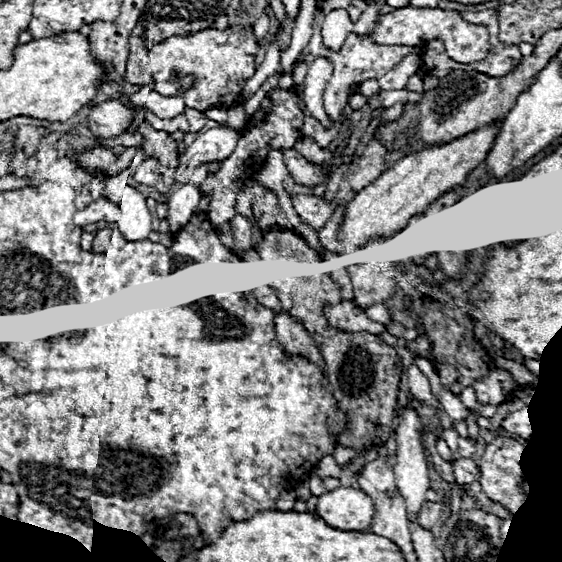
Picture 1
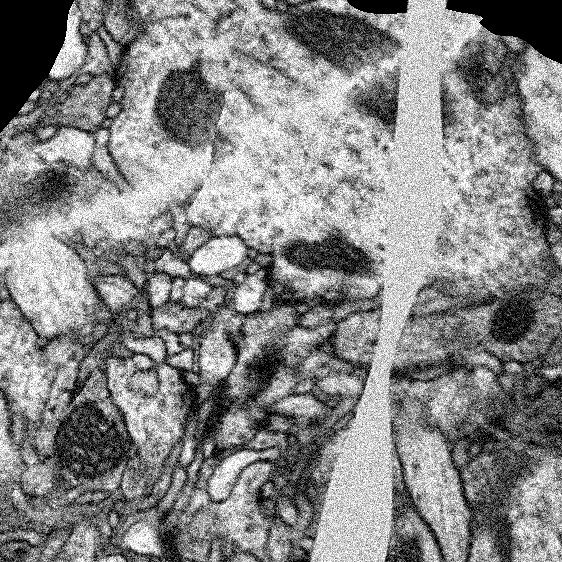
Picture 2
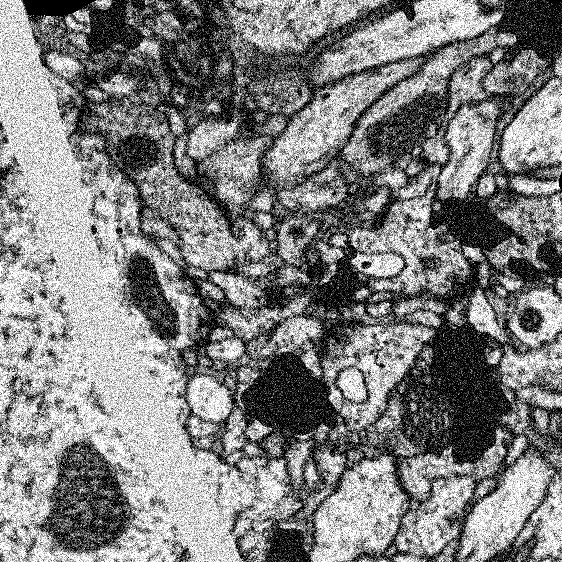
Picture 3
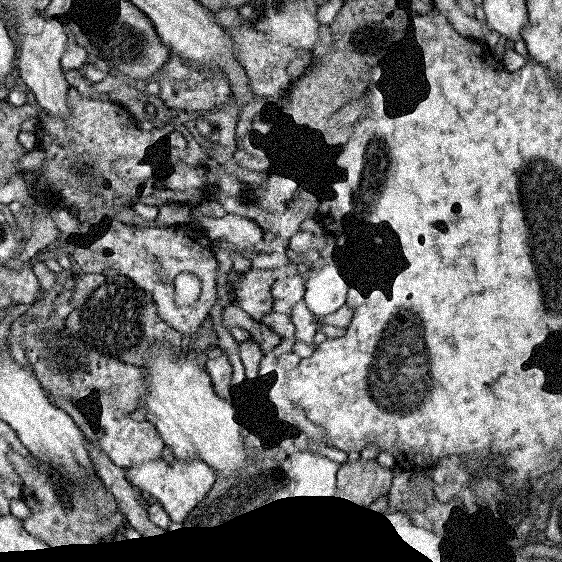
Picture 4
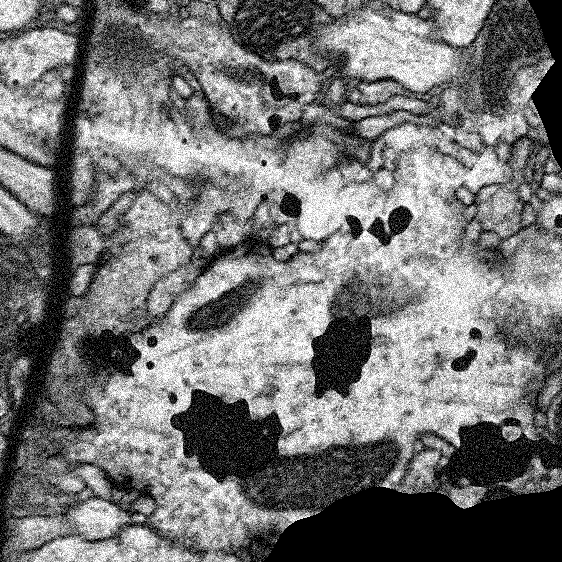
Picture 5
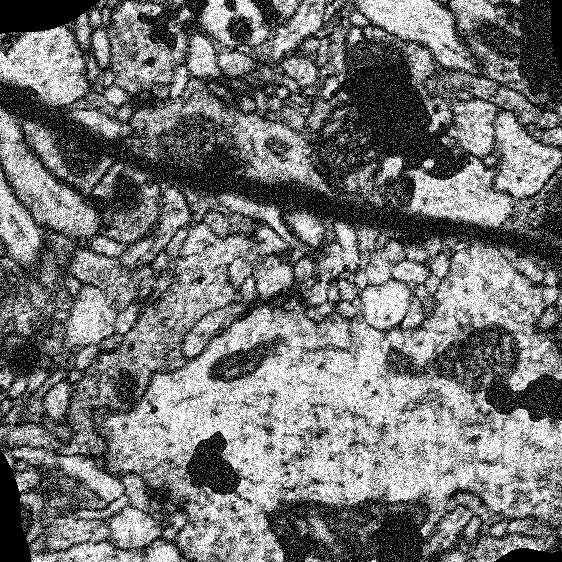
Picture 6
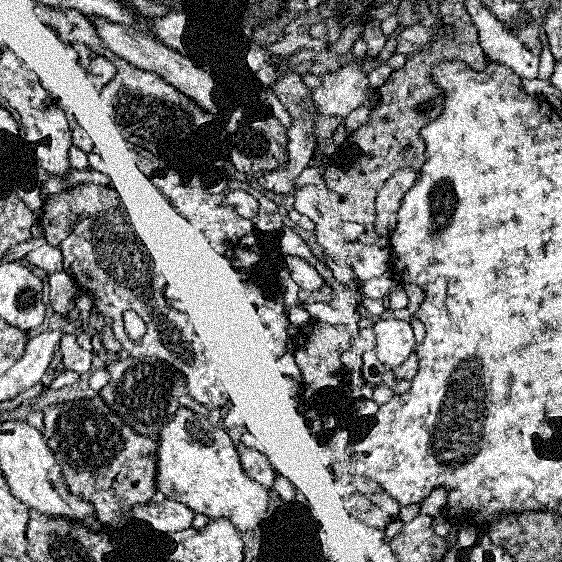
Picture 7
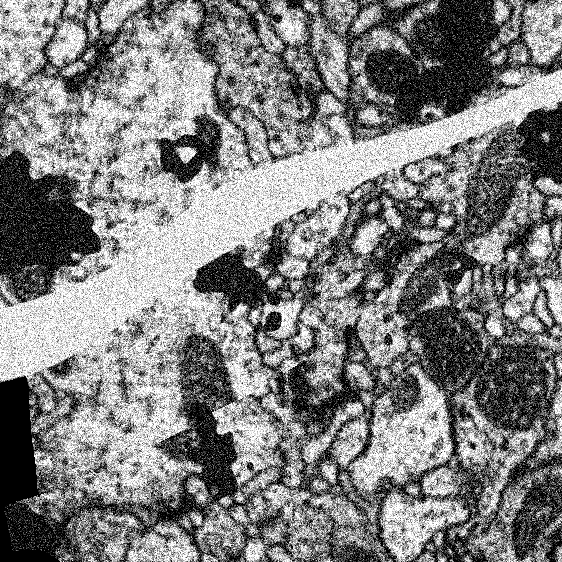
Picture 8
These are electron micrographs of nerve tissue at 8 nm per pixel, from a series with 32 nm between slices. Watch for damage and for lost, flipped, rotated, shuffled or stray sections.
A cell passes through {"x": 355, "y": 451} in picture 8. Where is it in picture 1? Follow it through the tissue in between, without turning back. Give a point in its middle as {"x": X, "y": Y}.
{"x": 108, "y": 119}

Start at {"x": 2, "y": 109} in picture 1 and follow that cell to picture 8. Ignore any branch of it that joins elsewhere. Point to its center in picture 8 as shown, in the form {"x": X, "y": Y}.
{"x": 411, "y": 429}

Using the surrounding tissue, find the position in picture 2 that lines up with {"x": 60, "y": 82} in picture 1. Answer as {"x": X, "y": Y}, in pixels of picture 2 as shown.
{"x": 59, "y": 286}

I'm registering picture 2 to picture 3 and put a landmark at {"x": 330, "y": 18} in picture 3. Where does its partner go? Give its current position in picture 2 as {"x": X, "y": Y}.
{"x": 524, "y": 552}

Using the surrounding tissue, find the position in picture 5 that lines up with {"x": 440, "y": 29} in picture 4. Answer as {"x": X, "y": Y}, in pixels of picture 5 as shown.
{"x": 84, "y": 450}

